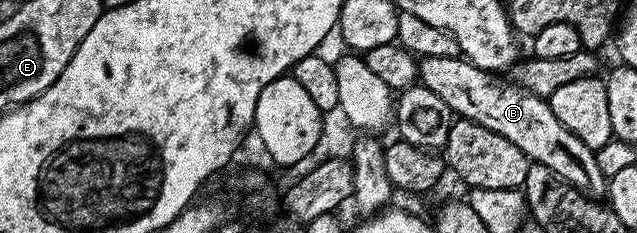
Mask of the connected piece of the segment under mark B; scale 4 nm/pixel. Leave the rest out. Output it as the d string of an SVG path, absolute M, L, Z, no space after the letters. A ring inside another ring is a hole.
M424 57L419 63L420 86L437 94L454 116L470 119L499 137L507 137L530 161L547 165L558 177L568 181L576 191L584 191L590 197L601 197L607 191L607 175L601 172L598 156L549 107L546 100L516 82L504 83L504 78L479 69L464 57Z

